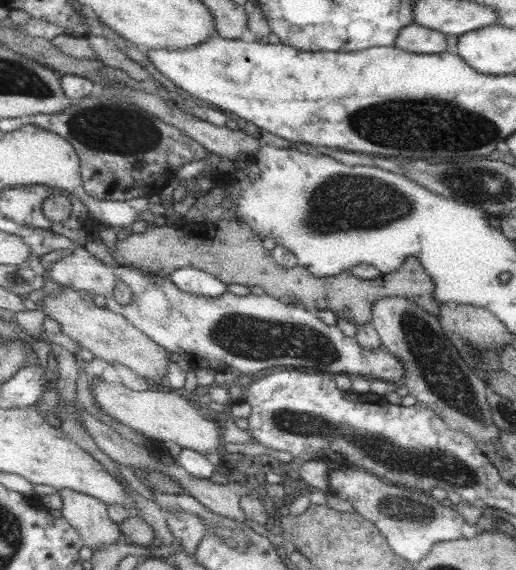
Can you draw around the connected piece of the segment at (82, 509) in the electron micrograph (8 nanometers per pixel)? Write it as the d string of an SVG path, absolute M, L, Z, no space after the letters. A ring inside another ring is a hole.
M73 488L59 491L65 500L65 517L82 533L87 547L95 551L112 546L124 535L121 523L113 519L105 500Z

